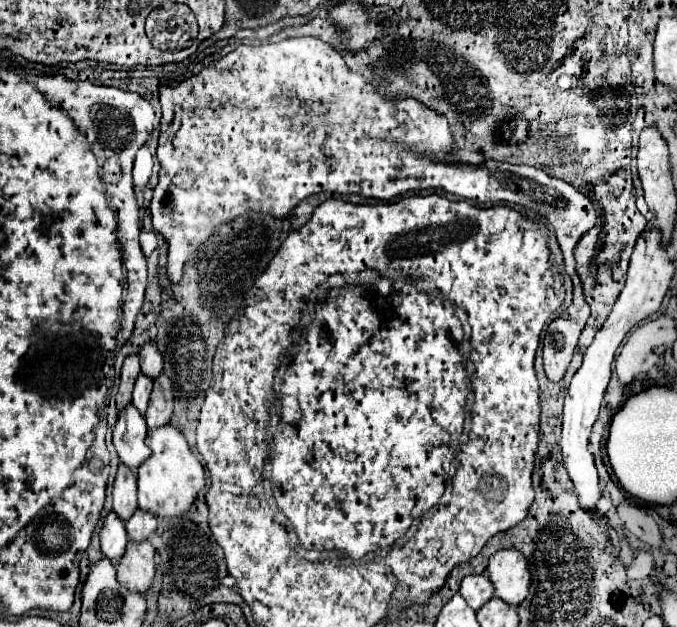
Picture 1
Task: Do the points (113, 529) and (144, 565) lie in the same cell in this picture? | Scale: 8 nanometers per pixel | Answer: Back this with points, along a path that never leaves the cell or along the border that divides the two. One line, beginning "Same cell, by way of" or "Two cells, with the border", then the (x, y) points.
Two cells, with the border (115, 565), (118, 564), (119, 559), (123, 557), (124, 550), (127, 550), (128, 540)

